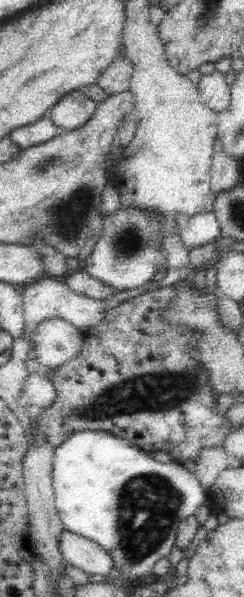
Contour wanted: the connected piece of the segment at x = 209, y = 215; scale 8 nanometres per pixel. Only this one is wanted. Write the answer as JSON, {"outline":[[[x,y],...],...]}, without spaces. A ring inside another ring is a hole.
{"outline":[[[203,212],[194,216],[180,215],[176,219],[181,241],[198,248],[221,238],[221,228],[215,212]]]}

